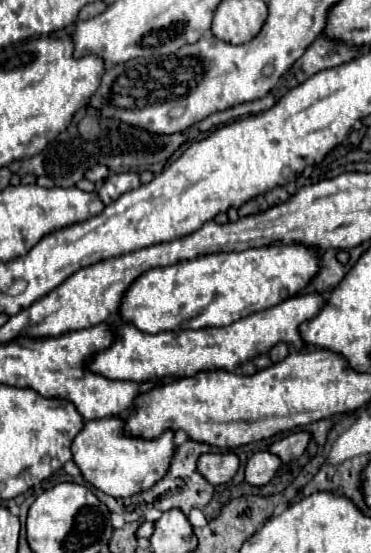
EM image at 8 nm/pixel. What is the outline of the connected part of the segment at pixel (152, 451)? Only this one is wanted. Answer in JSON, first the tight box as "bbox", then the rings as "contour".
{"bbox":[71,417,173,497],"contour":[[[119,417],[87,421],[71,445],[73,461],[81,469],[83,477],[111,497],[131,497],[155,485],[167,473],[173,451],[173,431],[165,431],[153,441],[125,437],[123,419]]]}

